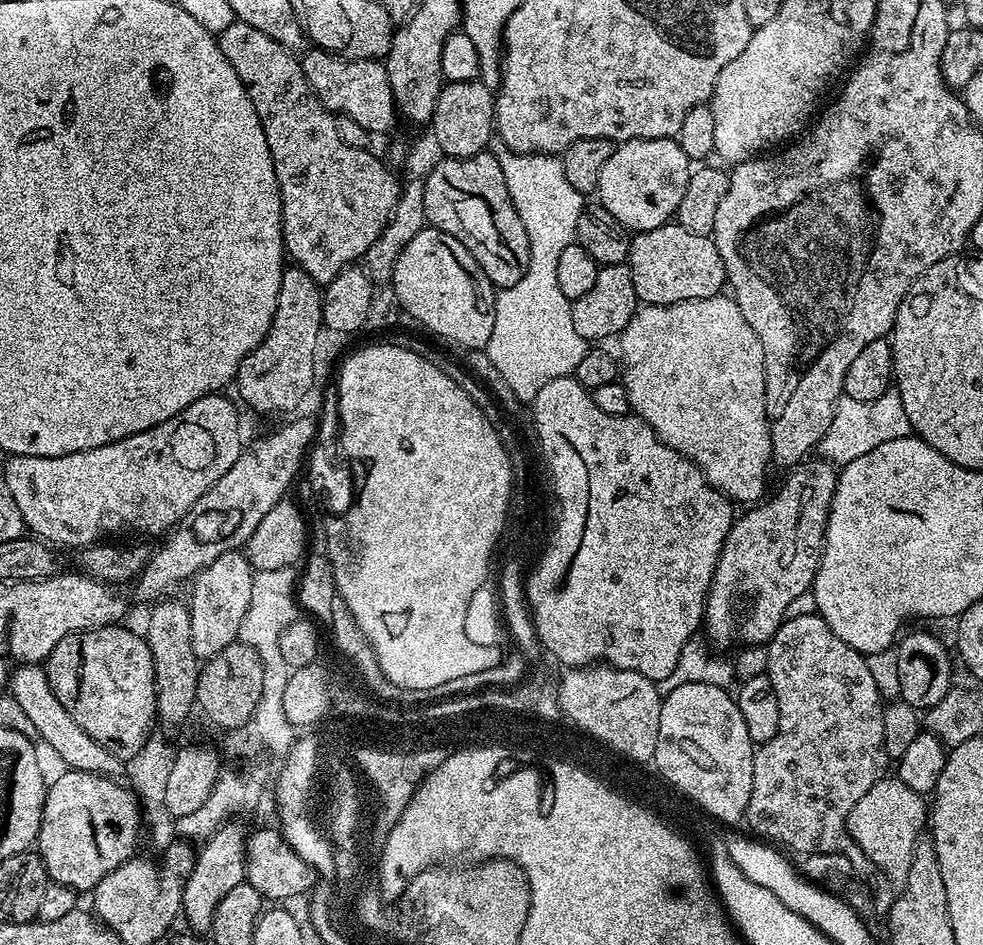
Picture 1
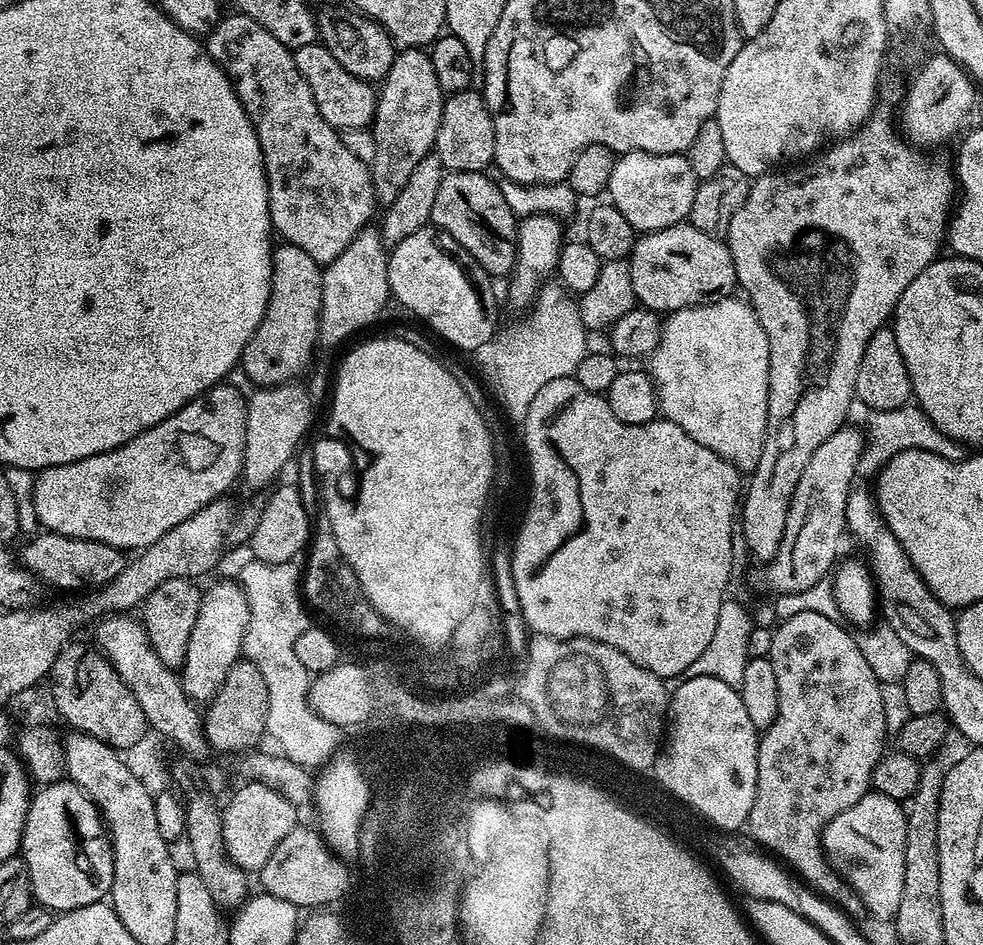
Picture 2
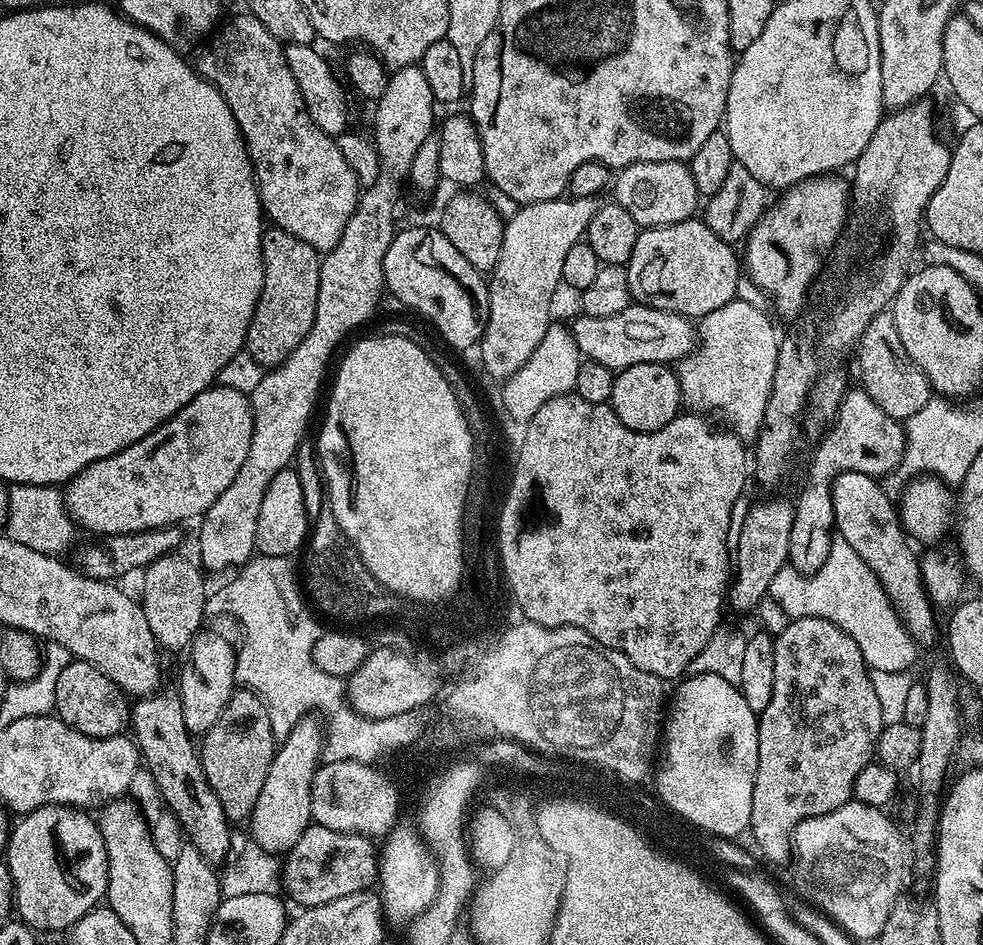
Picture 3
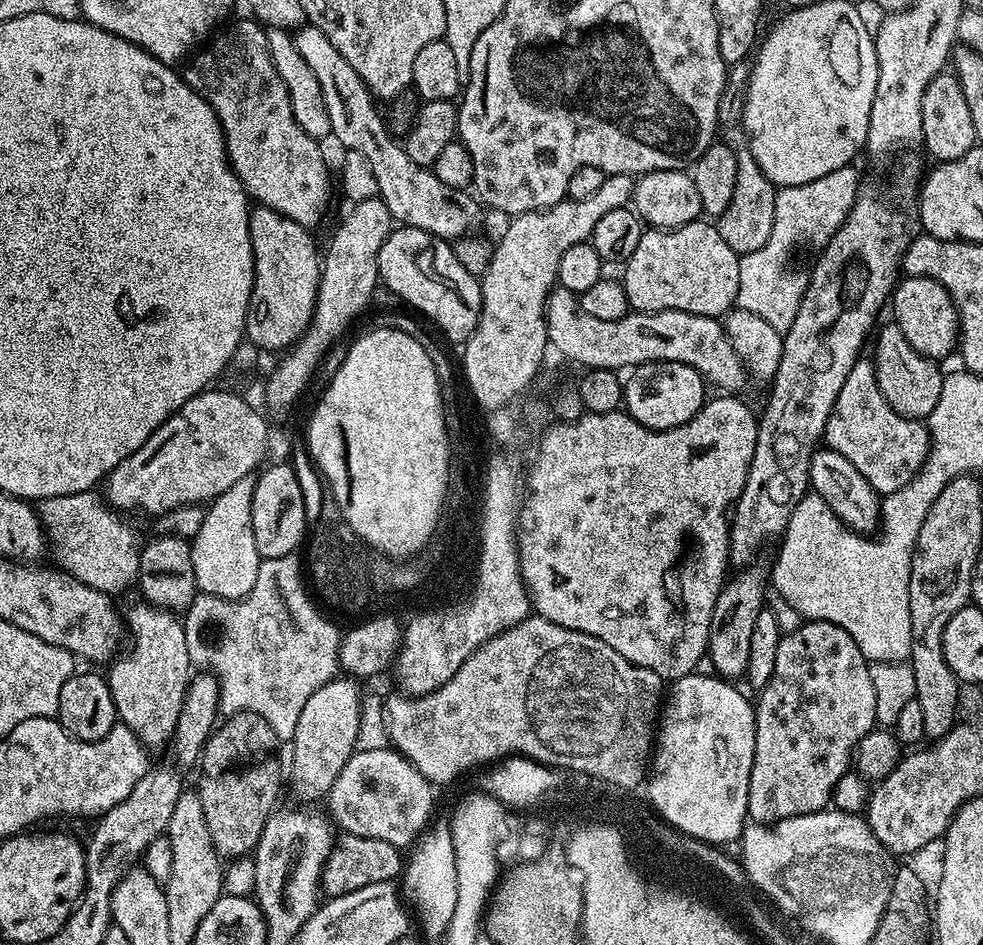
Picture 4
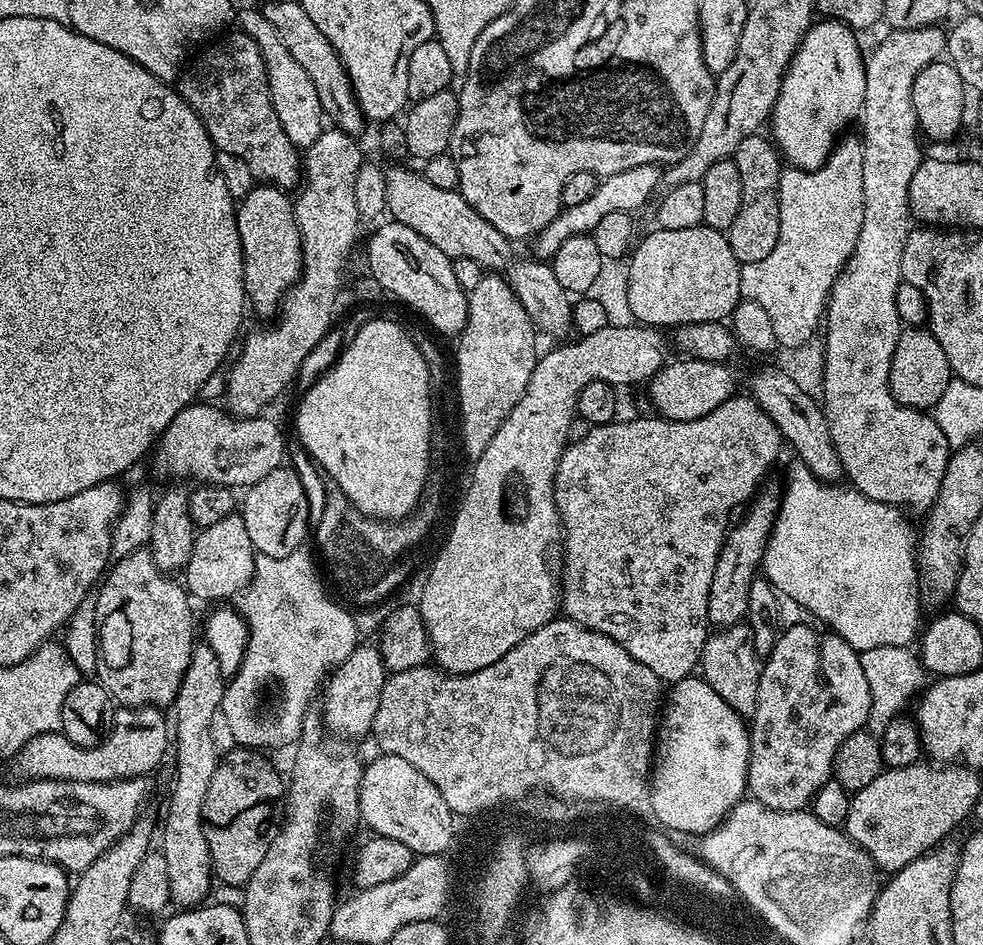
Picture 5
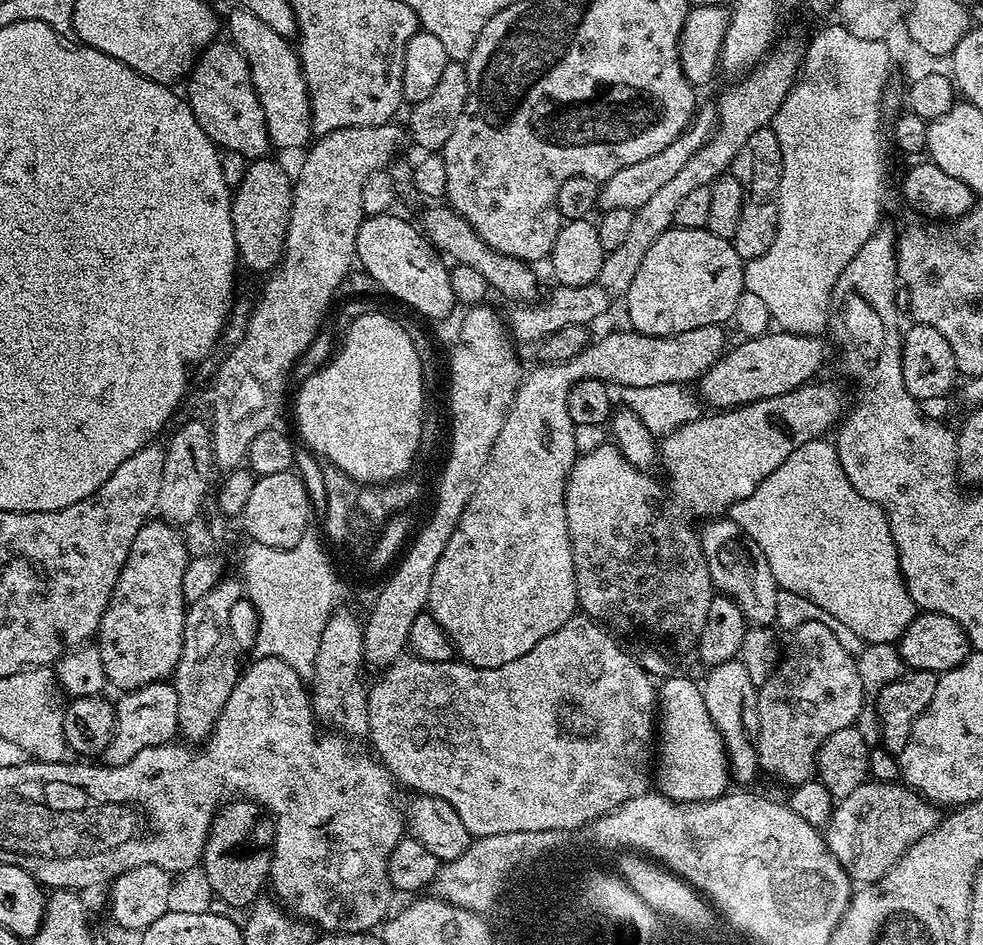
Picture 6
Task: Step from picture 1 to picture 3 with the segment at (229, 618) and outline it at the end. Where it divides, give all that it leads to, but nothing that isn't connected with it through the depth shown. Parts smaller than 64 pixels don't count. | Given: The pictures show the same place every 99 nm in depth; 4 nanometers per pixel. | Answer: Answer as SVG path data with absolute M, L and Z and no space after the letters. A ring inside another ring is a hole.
M204 630L188 645L186 655L188 661L180 672L178 691L186 730L192 737L200 738L214 726L214 722L218 722L226 702L230 702L232 693L237 691L236 648L226 637Z

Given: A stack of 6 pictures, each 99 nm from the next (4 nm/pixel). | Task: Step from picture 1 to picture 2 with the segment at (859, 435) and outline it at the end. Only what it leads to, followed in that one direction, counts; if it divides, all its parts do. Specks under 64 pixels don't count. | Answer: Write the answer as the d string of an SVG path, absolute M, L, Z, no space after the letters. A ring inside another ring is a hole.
M855 399L848 411L848 420L853 425L859 426L866 437L864 452L860 456L859 471L861 473L879 473L889 460L892 460L900 452L905 452L911 448L936 452L946 460L959 461L962 456L960 453L962 452L961 445L951 440L946 434L939 432L919 406L905 406L894 410L874 410Z

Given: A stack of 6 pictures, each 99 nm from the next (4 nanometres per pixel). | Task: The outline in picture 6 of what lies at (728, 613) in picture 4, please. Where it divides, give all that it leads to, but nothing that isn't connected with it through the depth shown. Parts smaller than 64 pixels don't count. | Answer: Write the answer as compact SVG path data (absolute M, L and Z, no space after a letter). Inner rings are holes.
M737 658L727 660L721 664L713 664L702 679L702 691L706 710L710 718L714 718L714 726L718 726L718 734L722 734L724 749L728 755L728 771L731 779L736 780L737 785L748 786L760 772L758 762L758 726L760 715L758 714L758 698L760 693L758 686L750 682L750 674L746 666Z

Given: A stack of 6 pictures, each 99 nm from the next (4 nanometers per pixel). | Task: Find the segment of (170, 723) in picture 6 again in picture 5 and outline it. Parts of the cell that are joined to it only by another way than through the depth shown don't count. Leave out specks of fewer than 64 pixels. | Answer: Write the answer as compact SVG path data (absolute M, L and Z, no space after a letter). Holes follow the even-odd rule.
M123 706L115 709L114 715L110 720L110 727L107 729L106 735L101 739L100 743L95 744L93 748L83 748L78 746L74 742L70 742L64 736L61 731L38 734L37 737L32 737L14 757L14 763L16 763L16 772L21 781L25 780L69 780L70 782L110 782L111 780L135 780L137 778L147 777L147 772L152 772L160 763L164 760L164 755L169 755L170 752L170 720L164 717L165 713L159 708L125 708Z

